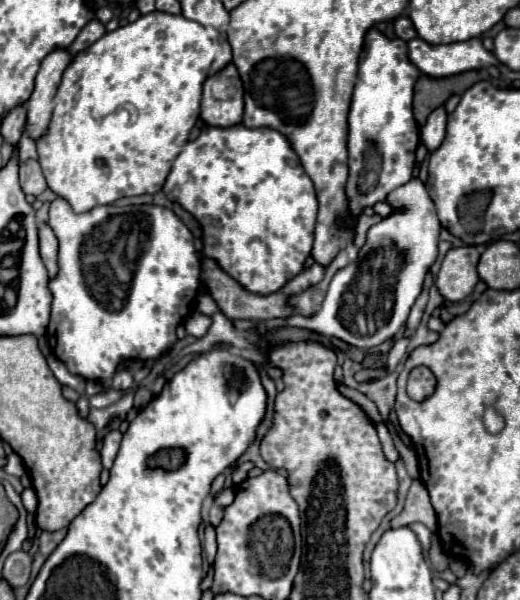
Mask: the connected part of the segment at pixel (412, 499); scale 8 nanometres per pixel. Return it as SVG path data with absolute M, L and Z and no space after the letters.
M414 480L410 486L410 492L406 496L406 504L400 516L396 516L392 520L392 526L400 528L400 526L408 526L412 522L422 522L426 524L432 532L438 530L438 520L436 520L436 512L430 504L430 496L428 490L424 488L424 484L420 480Z

